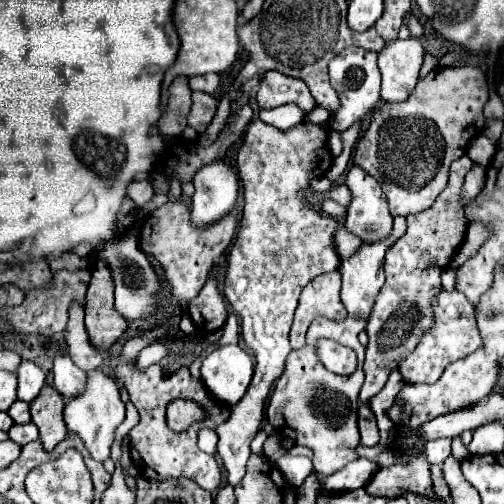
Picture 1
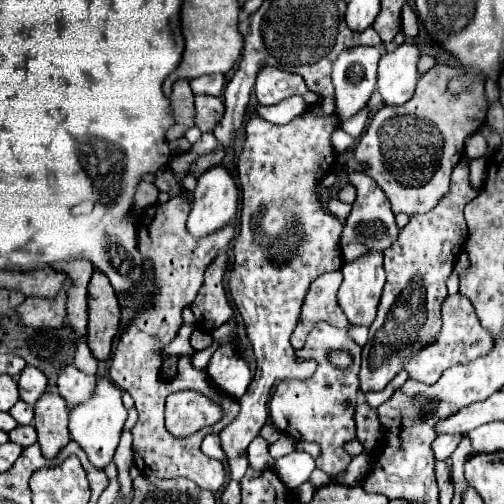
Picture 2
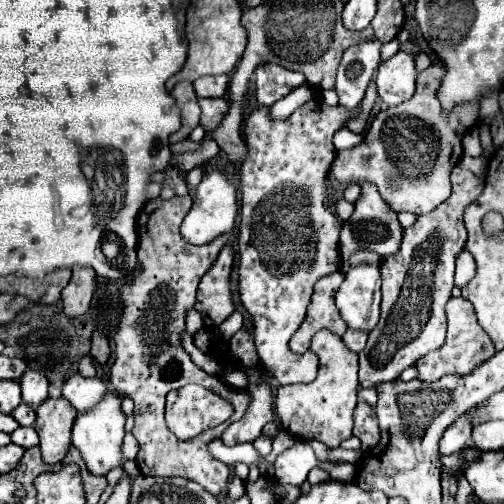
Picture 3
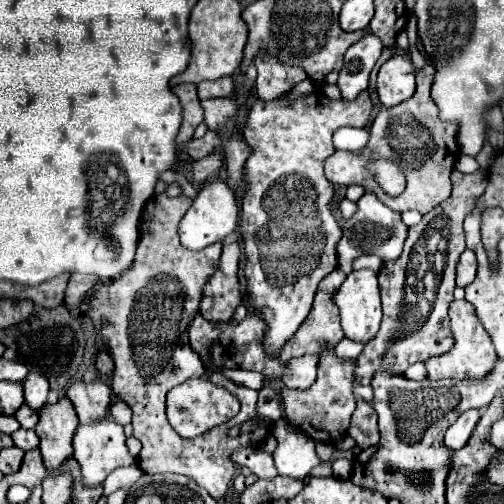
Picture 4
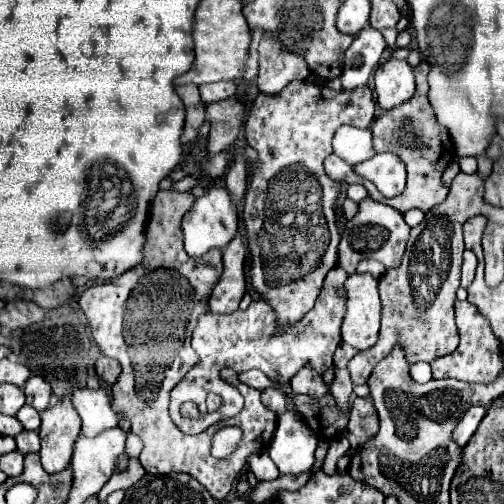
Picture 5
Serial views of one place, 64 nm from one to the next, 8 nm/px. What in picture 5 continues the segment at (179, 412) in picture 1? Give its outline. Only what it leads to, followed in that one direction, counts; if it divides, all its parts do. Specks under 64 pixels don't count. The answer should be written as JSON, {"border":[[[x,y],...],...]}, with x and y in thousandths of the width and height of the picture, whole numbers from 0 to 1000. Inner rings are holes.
{"border":[[[675,528],[659,532],[643,556],[643,567],[635,575],[635,587],[631,587],[623,611],[591,643],[583,643],[583,651],[575,651],[571,659],[560,659],[560,663],[548,659],[544,615],[520,595],[504,595],[488,619],[468,615],[460,623],[405,623],[405,627],[397,627],[397,635],[381,659],[381,690],[389,694],[397,718],[337,778],[341,837],[365,861],[397,861],[409,849],[417,849],[421,841],[460,829],[480,813],[484,790],[472,782],[472,774],[464,766],[448,762],[437,750],[437,734],[448,726],[468,738],[488,738],[496,730],[512,730],[544,758],[571,758],[575,746],[583,746],[607,718],[615,718],[627,738],[643,738],[659,722],[659,706],[663,706],[671,683],[679,679],[675,643],[679,643],[679,631],[687,619],[679,567],[683,567],[687,552],[690,552],[690,544]],[[413,778],[425,778],[440,790],[440,806],[421,821],[409,813],[409,782]],[[365,798],[385,798],[397,813],[397,825],[393,829],[361,825],[357,806]]]}

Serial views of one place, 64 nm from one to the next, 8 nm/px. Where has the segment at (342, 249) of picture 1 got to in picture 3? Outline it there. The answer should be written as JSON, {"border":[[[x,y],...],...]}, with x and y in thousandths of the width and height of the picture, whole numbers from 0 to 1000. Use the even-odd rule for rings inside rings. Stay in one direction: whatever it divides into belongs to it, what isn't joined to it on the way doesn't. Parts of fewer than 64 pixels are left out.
{"border":[[[706,496],[706,500],[694,508],[694,524],[706,528],[706,524],[718,524],[718,520],[754,520],[754,508],[746,508],[746,500]]]}

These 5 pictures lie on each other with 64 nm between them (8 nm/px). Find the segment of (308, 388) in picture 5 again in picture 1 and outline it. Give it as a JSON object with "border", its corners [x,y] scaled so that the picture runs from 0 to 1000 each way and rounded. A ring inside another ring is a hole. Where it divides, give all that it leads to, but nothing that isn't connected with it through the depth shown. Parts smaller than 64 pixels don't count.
{"border":[[[500,238],[468,310],[488,405],[468,480],[452,508],[444,587],[480,635],[480,671],[504,698],[508,726],[492,778],[476,802],[456,810],[452,833],[429,849],[433,901],[456,964],[468,964],[488,940],[496,877],[520,845],[528,786],[540,758],[560,742],[567,706],[579,698],[571,659],[591,587],[615,556],[667,536],[675,524],[659,480],[671,440],[623,417],[599,389],[611,361],[647,345],[655,325],[659,306],[647,290],[647,258],[623,246],[591,246],[556,262],[520,238]]]}

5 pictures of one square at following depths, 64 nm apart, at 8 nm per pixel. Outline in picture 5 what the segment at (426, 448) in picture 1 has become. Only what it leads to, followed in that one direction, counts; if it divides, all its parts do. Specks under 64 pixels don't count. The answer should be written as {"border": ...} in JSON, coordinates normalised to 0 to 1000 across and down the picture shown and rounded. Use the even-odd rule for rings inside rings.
{"border":[[[937,806],[925,813],[925,821],[909,837],[909,845],[897,853],[897,873],[905,873],[905,881],[913,881],[913,889],[921,889],[921,881],[933,873],[933,865],[948,849],[952,833],[960,829],[960,821],[964,821],[960,806]]]}

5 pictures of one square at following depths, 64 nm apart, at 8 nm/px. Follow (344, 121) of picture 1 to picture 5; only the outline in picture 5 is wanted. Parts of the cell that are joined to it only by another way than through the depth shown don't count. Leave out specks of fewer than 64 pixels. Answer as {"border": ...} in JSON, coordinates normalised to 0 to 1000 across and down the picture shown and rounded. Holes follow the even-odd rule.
{"border":[[[726,52],[687,99],[687,123],[675,151],[679,175],[698,179],[698,175],[726,171],[762,95],[766,95],[766,83],[758,67],[738,52]]]}

